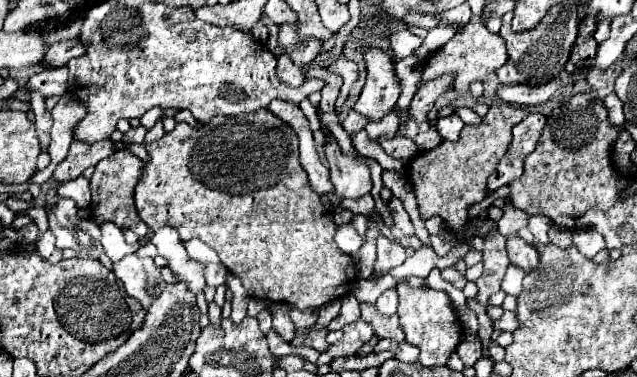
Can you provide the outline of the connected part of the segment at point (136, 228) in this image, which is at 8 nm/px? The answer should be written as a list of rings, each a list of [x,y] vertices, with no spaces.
[[[120,149],[120,151],[116,151],[116,155],[100,161],[96,165],[94,175],[90,177],[90,189],[92,189],[90,211],[92,211],[92,215],[96,215],[98,221],[108,219],[108,221],[116,223],[118,227],[132,229],[138,237],[144,237],[150,231],[150,227],[138,217],[136,205],[134,205],[134,187],[138,185],[142,171],[144,171],[144,163],[128,149]]]

